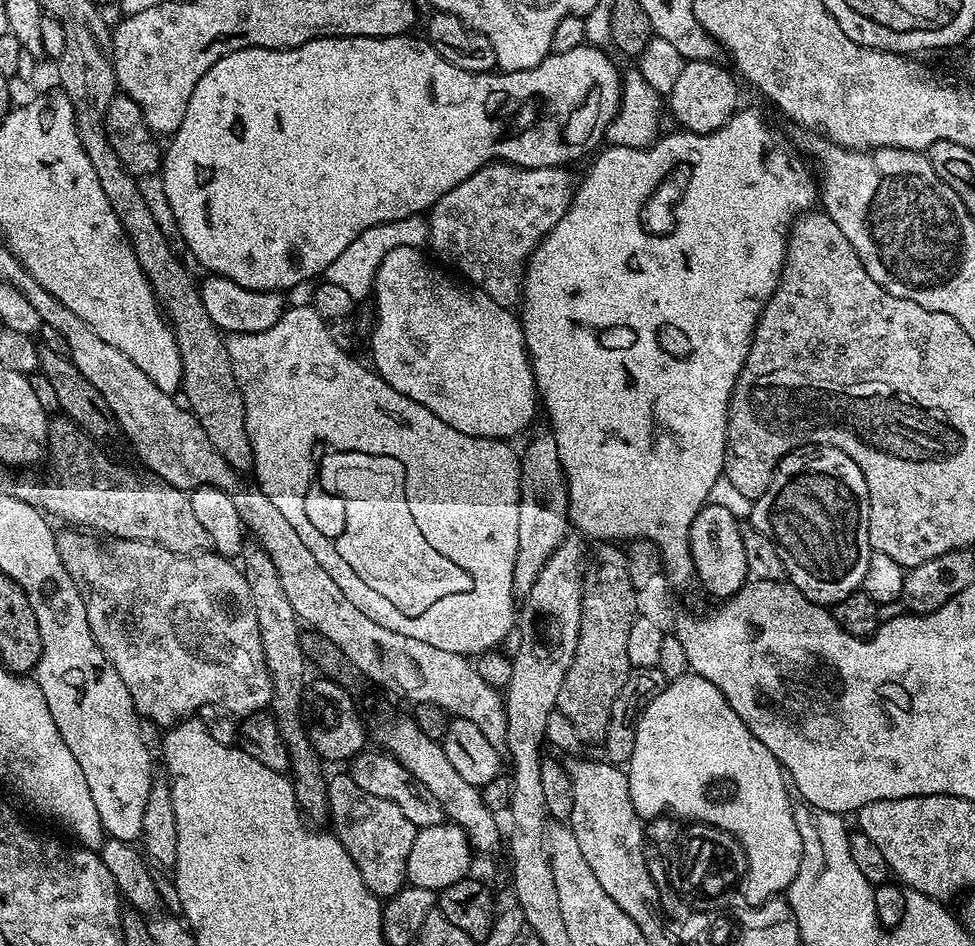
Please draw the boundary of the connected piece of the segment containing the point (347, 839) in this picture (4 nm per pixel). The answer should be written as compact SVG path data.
M347 774L333 775L328 782L328 811L331 823L336 823L335 835L350 858L354 858L354 866L358 866L358 874L362 874L362 882L366 882L369 892L387 898L405 887L408 879L406 862L418 829L394 802L366 794L366 790Z

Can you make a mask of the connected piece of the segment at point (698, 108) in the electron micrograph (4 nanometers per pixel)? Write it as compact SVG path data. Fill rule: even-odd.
M690 60L685 63L682 74L678 74L678 82L674 82L674 90L666 97L667 111L668 108L672 111L673 118L680 123L677 125L683 131L697 132L700 136L713 132L721 128L738 110L737 77L729 72L716 60Z

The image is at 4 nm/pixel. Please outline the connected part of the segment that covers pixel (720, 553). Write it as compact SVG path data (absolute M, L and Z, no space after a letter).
M709 502L700 509L690 526L688 545L699 579L712 596L727 598L736 595L749 579L746 554L742 551L742 534L738 534L741 521L728 508Z

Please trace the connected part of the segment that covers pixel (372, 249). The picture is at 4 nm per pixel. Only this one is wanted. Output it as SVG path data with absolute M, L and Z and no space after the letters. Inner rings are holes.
M420 214L370 226L370 230L362 230L362 234L358 234L358 238L354 238L354 242L350 242L350 246L346 246L346 250L342 250L342 254L338 254L334 262L330 262L323 279L334 286L342 286L342 290L350 294L353 302L360 302L367 296L369 299L374 292L376 271L382 260L386 258L386 254L390 254L390 250L398 250L398 246L423 249L427 244L428 226L425 217Z

